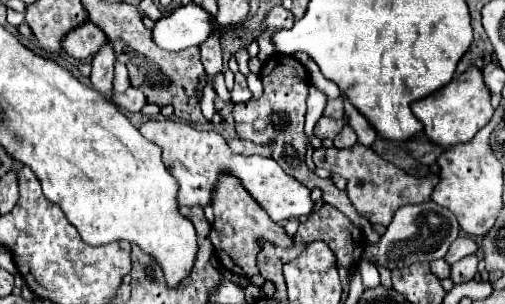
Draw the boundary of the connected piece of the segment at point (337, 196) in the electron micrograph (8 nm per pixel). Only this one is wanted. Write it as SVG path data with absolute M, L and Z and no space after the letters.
M269 58L263 64L263 96L259 100L249 100L245 104L235 104L233 106L233 118L235 118L235 128L237 136L241 140L251 140L261 146L271 148L271 158L277 160L277 164L291 176L295 176L301 184L307 184L307 188L321 188L323 190L323 200L333 204L337 210L341 210L345 216L351 218L351 222L363 230L365 238L369 242L377 242L379 234L371 228L369 220L359 216L355 208L351 206L347 194L343 190L337 190L333 182L319 178L315 172L311 172L305 164L305 152L307 152L307 136L303 132L303 122L305 122L305 102L307 102L307 90L309 90L309 80L307 80L307 70L305 66L295 60L295 58Z

